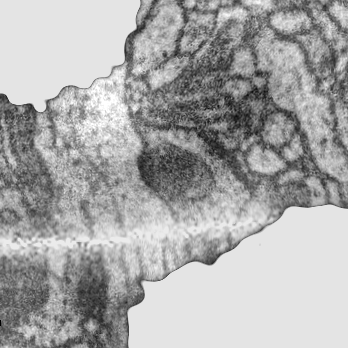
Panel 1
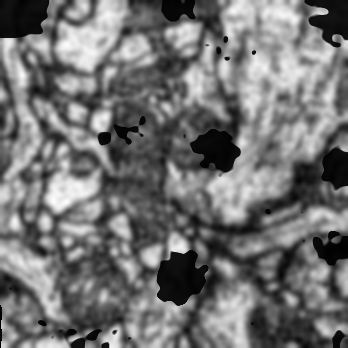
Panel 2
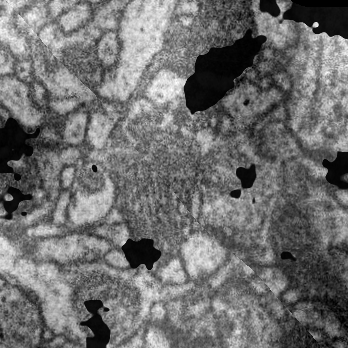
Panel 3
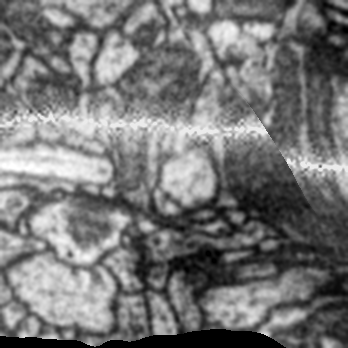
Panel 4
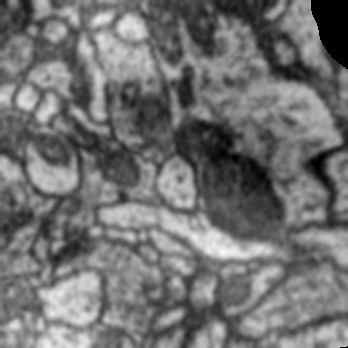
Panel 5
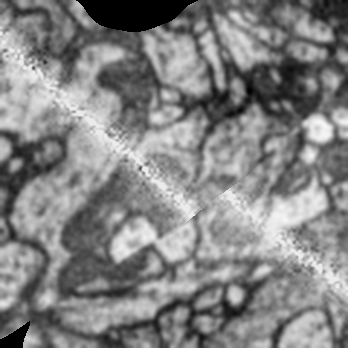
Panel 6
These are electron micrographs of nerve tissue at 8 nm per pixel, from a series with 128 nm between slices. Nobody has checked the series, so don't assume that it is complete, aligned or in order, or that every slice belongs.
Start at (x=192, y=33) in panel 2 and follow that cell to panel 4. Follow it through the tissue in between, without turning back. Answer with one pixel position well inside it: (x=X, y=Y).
(x=265, y=31)

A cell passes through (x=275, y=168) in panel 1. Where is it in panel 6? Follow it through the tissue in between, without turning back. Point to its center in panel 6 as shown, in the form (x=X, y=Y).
(x=318, y=130)

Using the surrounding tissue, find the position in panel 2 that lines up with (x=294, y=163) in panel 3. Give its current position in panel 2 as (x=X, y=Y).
(x=268, y=125)

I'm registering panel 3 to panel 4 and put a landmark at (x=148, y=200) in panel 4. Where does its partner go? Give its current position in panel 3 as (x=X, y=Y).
(x=173, y=271)

